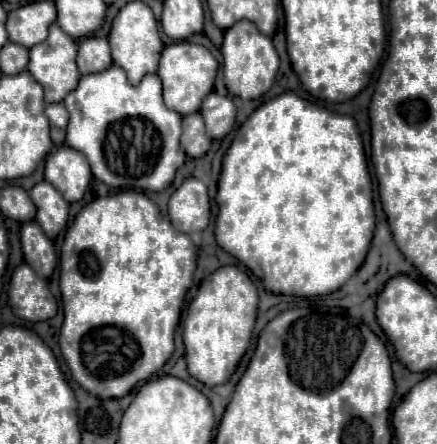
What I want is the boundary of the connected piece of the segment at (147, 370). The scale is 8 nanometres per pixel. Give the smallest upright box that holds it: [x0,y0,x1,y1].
[60,190,194,398]

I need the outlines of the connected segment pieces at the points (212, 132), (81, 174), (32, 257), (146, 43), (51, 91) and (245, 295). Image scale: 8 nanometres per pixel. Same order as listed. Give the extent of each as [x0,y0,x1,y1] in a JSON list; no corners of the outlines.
[[200,92,236,140],[44,144,92,202],[20,222,56,278],[108,2,164,84],[28,24,80,104],[184,266,258,386]]

